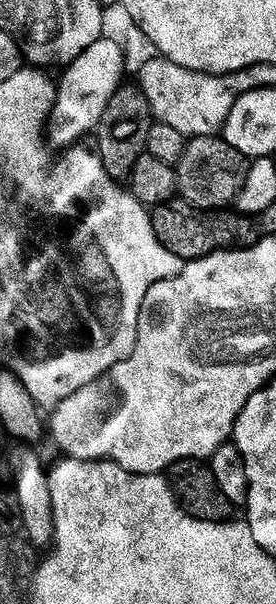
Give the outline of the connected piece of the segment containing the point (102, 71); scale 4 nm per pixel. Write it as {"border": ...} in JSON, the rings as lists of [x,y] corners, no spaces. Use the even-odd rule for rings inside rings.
{"border":[[[103,34],[79,58],[75,58],[69,64],[64,65],[61,81],[55,84],[53,97],[53,111],[47,121],[47,138],[53,145],[73,146],[78,143],[80,136],[85,136],[94,131],[115,90],[123,82],[121,76],[125,72],[125,56],[121,48],[109,37]]]}

